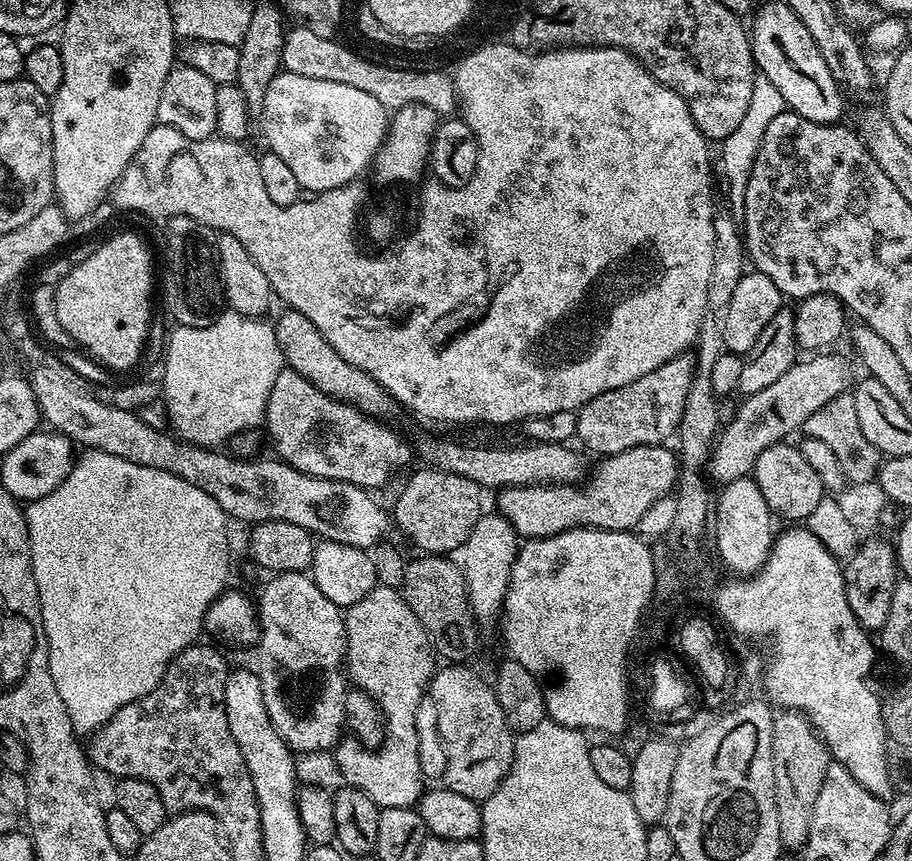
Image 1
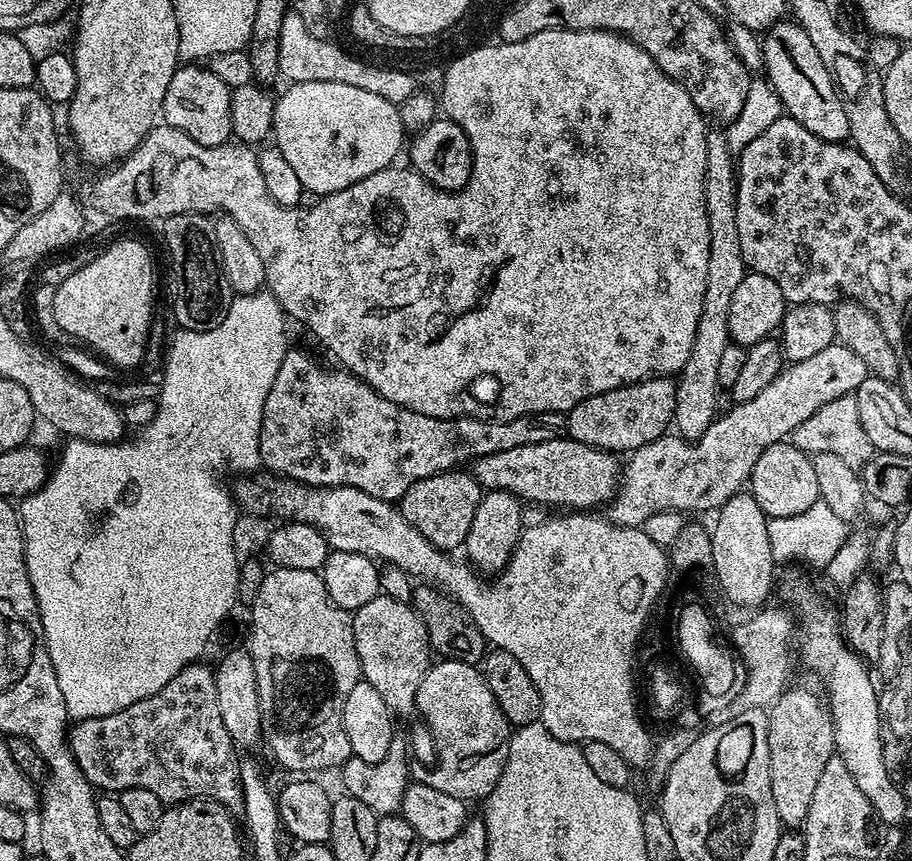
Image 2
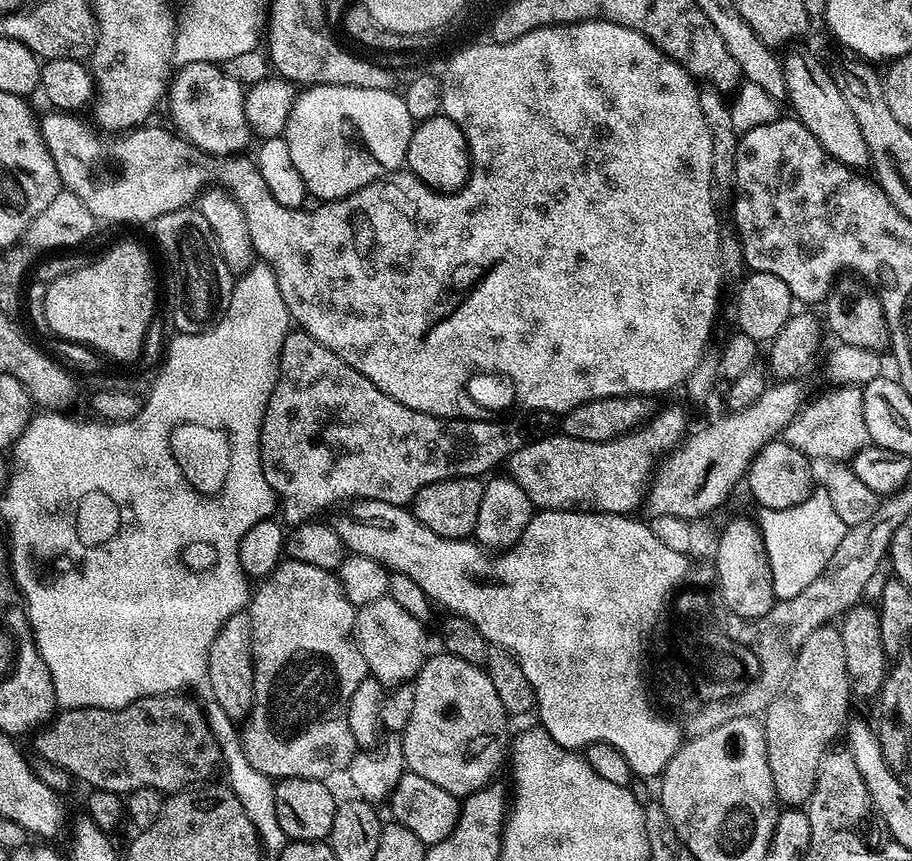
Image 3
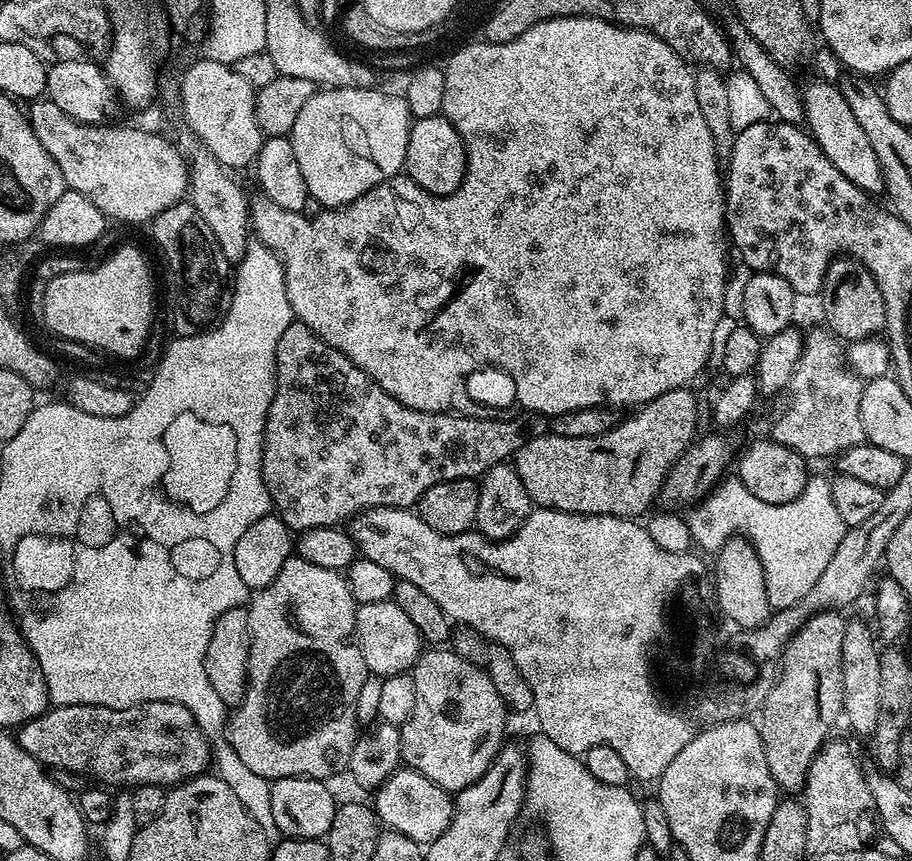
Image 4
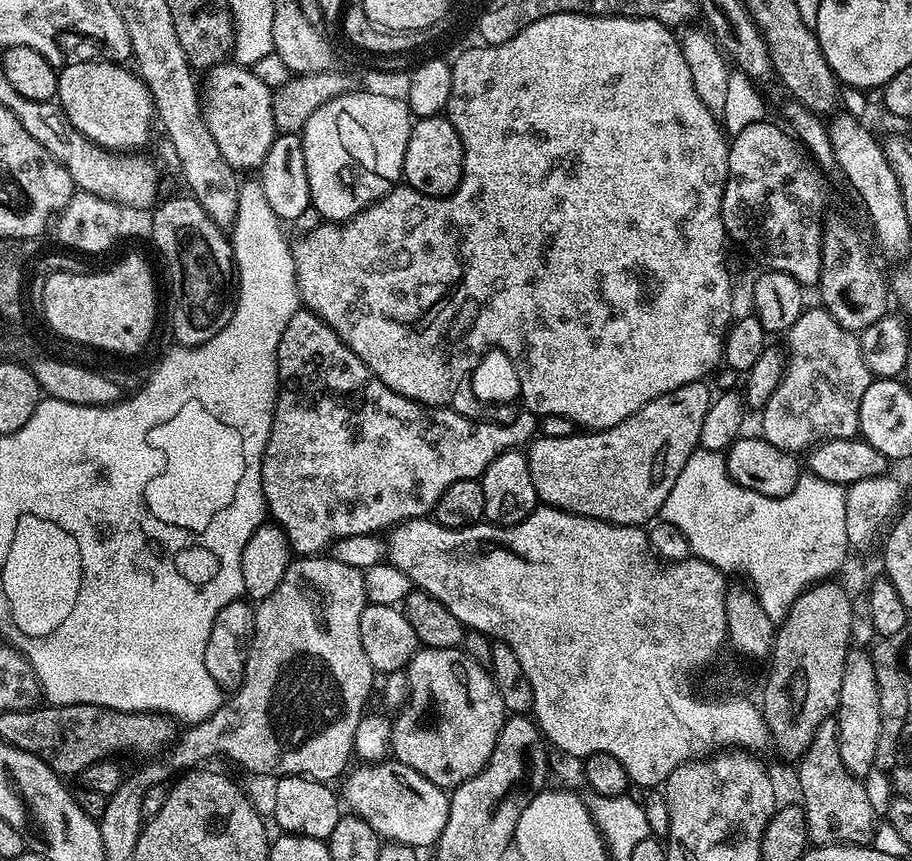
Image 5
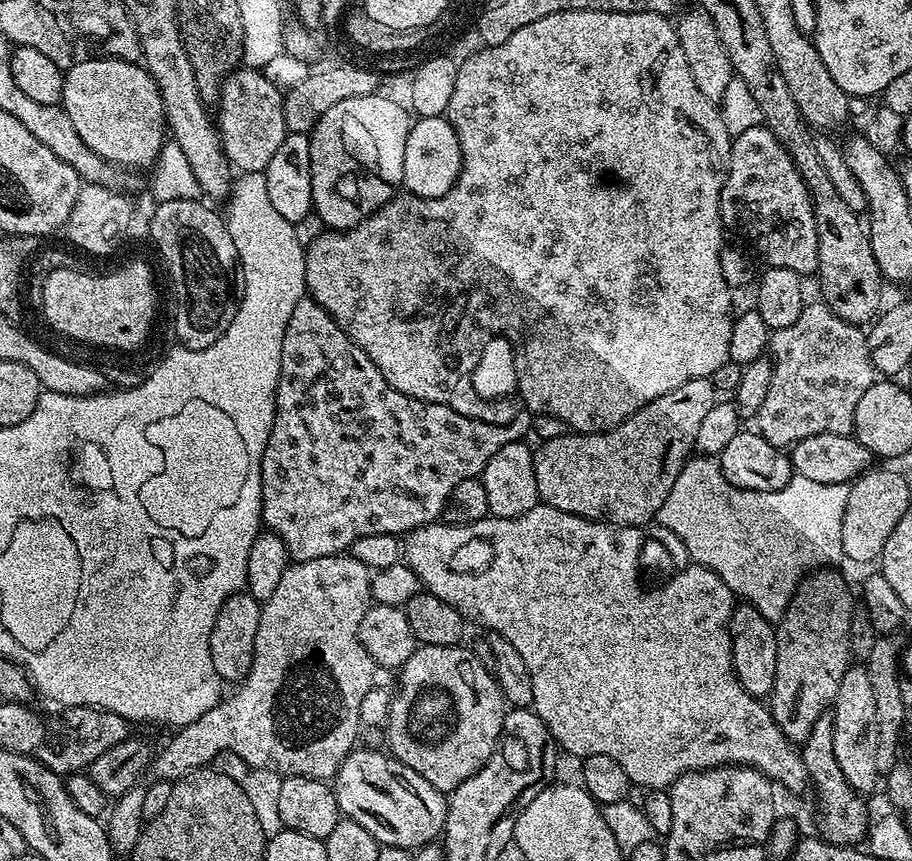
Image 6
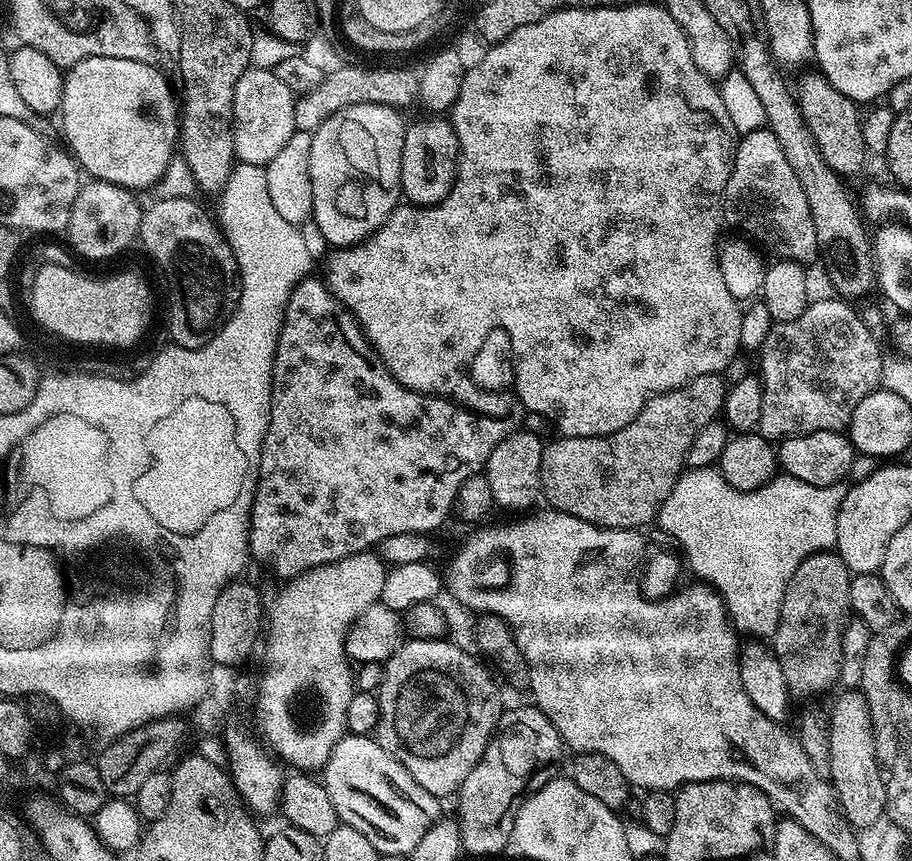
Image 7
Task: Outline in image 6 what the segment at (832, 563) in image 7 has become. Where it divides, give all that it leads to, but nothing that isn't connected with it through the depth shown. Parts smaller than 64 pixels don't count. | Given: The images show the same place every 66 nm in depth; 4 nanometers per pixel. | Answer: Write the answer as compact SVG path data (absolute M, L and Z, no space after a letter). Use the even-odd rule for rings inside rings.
M831 567L809 572L801 580L786 606L784 616L775 625L778 658L774 686L770 693L770 711L778 730L793 745L803 745L814 730L814 722L836 702L842 674L850 666L850 622L852 592Z

